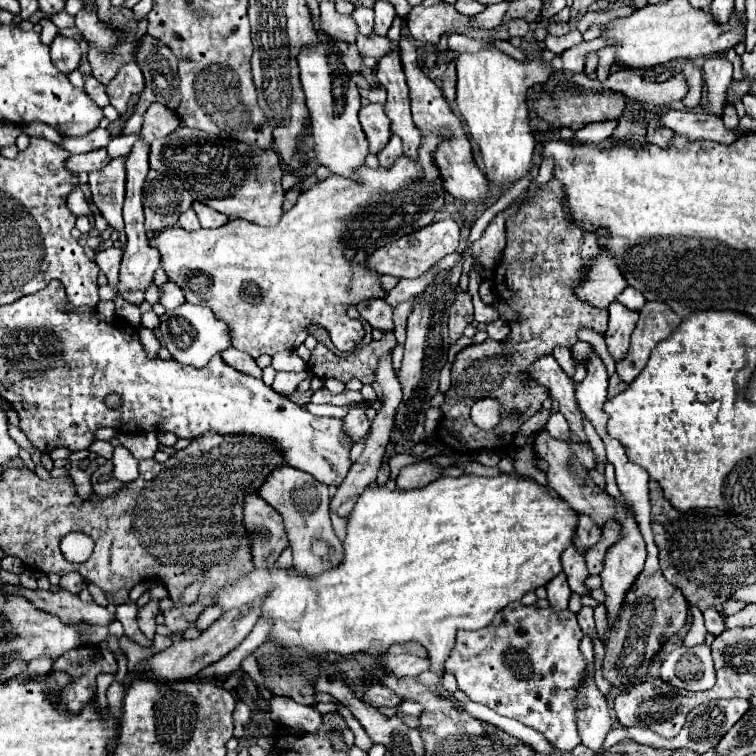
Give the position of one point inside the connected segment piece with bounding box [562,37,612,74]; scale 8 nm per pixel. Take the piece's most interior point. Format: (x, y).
(574, 58)

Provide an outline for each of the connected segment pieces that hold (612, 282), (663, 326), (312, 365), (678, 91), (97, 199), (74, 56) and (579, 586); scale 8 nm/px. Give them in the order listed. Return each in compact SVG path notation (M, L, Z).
M604 252L592 262L582 284L576 288L576 294L598 308L606 308L626 286L628 282L616 262L616 256L612 252Z
M646 302L646 306L640 310L640 320L632 332L632 342L628 348L628 354L616 362L616 374L624 382L632 382L642 368L646 366L650 358L650 350L676 326L682 322L678 314L674 314L664 302Z
M384 332L380 340L372 340L368 346L354 350L348 358L340 358L324 344L318 344L308 360L308 370L322 380L336 378L342 384L346 384L352 378L358 378L362 384L372 384L374 382L372 370L376 366L376 358L380 358L384 350L390 352L394 346L396 338L392 332Z
M616 70L608 76L606 84L612 92L624 94L626 100L640 102L644 106L652 108L664 108L670 102L682 100L688 92L688 84L684 80L684 74L676 74L668 78L666 82L652 82L640 78L634 70Z
M124 158L110 160L102 170L88 174L88 186L92 192L92 200L102 214L102 218L114 228L122 230L122 204L124 204Z
M56 36L50 44L50 56L52 56L52 64L64 72L64 74L70 74L78 68L80 64L80 46L76 40L72 38L64 38L64 36Z
M570 544L564 552L562 552L562 568L568 576L568 584L572 588L572 592L576 594L588 594L588 590L584 588L584 578L588 576L588 570L584 566L584 556L576 550L574 544Z

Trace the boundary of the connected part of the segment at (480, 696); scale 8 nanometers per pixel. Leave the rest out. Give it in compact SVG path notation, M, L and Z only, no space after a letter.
M536 600L530 606L512 602L502 608L488 626L480 630L458 630L454 650L446 662L446 672L456 676L458 688L470 700L542 732L558 750L570 752L580 744L572 714L572 690L576 690L576 682L580 682L580 670L584 670L584 658L578 650L582 636L584 634L576 622L576 614L570 610L554 612L548 600Z

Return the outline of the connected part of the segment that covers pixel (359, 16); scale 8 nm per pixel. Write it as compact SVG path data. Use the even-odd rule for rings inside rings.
M356 6L352 12L352 18L356 20L360 34L372 34L372 26L374 26L374 10L372 8Z

